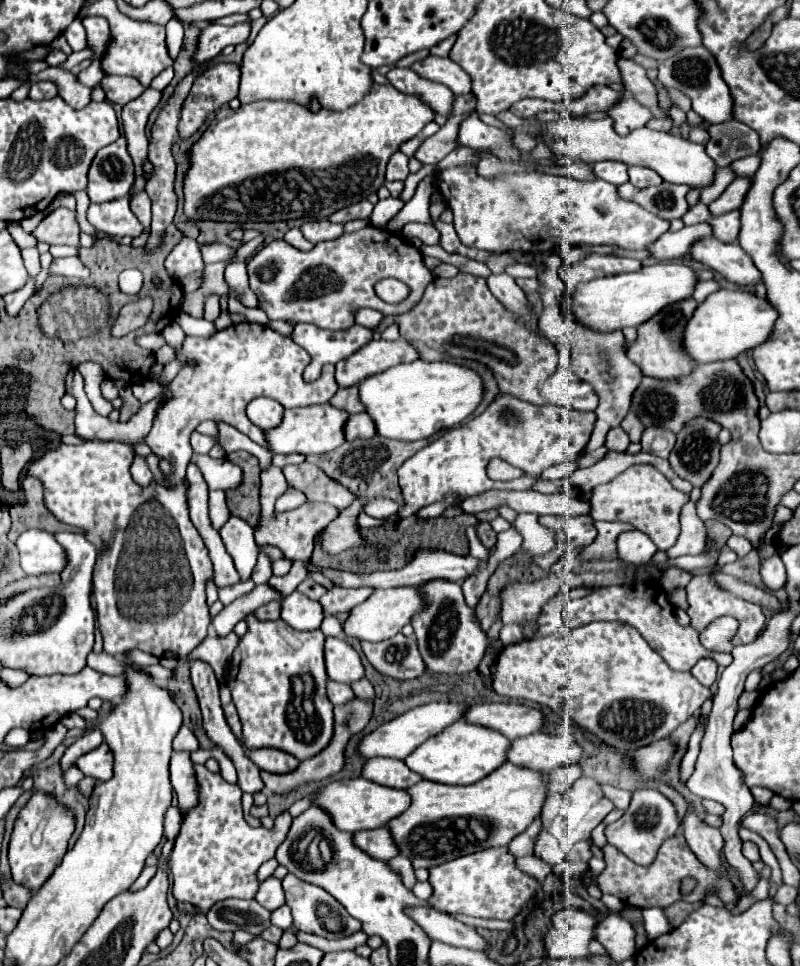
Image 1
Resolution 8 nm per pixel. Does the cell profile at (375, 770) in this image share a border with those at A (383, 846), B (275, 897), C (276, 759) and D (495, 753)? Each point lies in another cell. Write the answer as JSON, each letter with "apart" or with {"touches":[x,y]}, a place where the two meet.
{"A":"apart","B":"apart","C":"apart","D":{"touches":[412,769]}}

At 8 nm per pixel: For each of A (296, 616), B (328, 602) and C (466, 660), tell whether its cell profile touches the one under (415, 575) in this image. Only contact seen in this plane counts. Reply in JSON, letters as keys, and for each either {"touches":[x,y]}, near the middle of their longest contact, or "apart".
{"A":"apart","B":{"touches":[354,587]},"C":{"touches":[441,579]}}

